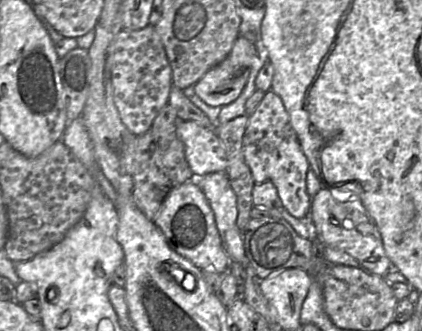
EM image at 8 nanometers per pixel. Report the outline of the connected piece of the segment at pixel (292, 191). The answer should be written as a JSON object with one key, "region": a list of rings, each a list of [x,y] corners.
{"region":[[[272,90],[265,93],[254,113],[248,117],[248,124],[243,137],[244,156],[256,183],[271,182],[277,189],[282,206],[295,218],[304,219],[310,212],[311,197],[307,192],[306,176],[310,168],[297,134],[293,129],[289,115],[281,98]]]}

